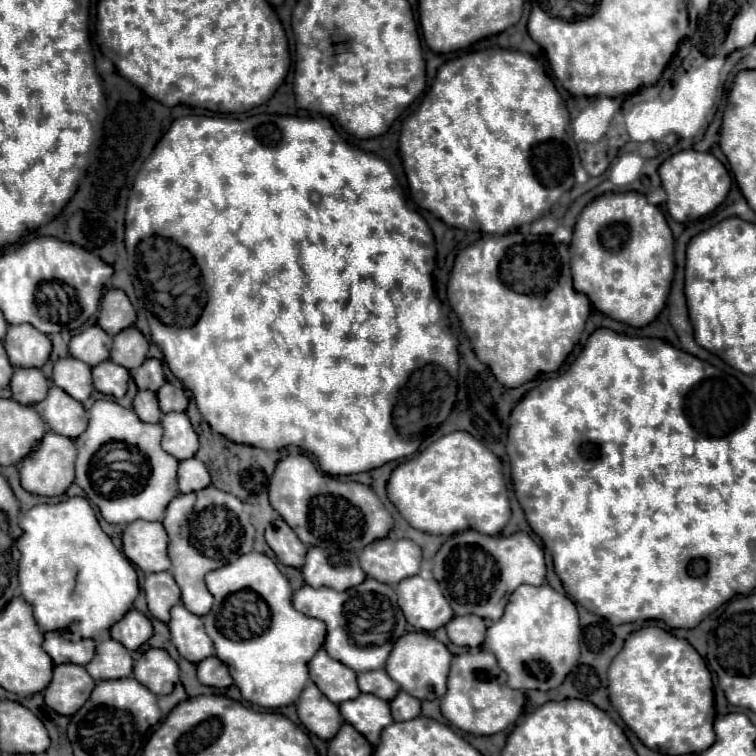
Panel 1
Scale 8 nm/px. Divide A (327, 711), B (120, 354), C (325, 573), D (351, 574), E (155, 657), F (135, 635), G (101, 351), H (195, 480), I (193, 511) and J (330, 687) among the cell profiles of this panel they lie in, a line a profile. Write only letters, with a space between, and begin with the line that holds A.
A
B
C D
E
F
G
H
I
J

